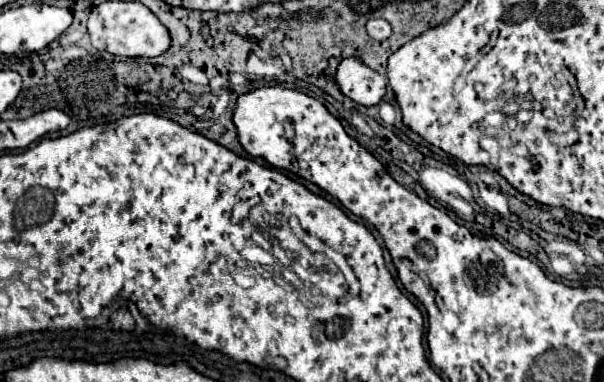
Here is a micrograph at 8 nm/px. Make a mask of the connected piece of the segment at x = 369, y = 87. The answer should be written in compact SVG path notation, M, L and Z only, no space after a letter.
M343 59L337 69L337 83L341 91L359 105L371 107L385 97L387 81L371 67L357 59Z

